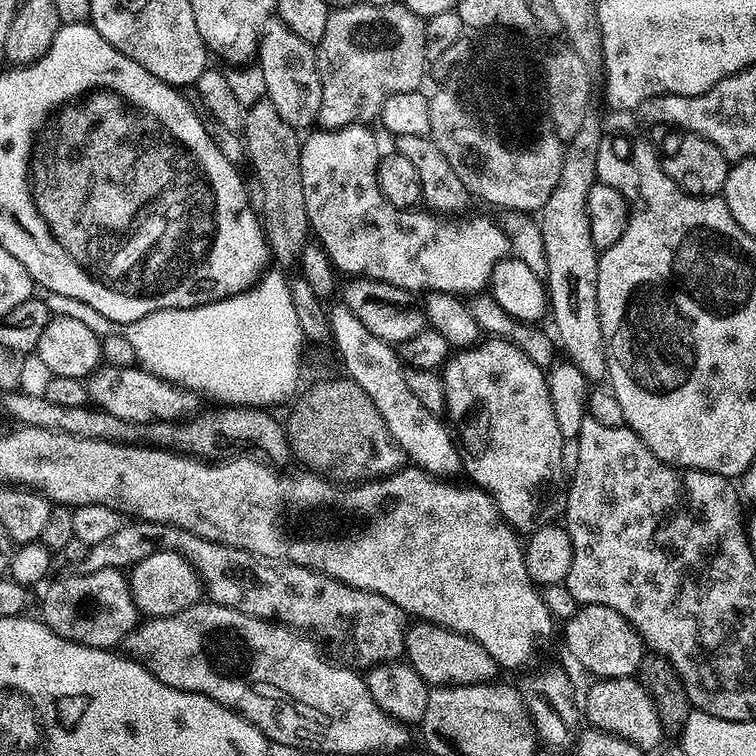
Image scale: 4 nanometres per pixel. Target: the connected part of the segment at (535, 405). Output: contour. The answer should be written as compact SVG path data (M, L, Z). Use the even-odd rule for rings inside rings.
M488 338L475 346L457 351L443 365L442 381L444 383L444 412L446 413L447 423L454 433L455 439L459 441L460 463L463 475L469 476L471 483L475 487L483 488L491 495L492 501L500 512L502 519L508 523L517 533L531 534L544 524L551 524L563 513L564 498L566 495L566 475L562 468L562 446L564 439L558 430L558 421L554 419L554 406L550 406L550 390L548 389L548 377L545 369L539 368L537 361L533 357L526 355L521 348L514 346L509 340L503 338Z

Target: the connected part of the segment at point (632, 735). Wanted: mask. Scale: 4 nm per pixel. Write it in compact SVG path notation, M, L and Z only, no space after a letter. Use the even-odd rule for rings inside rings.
M627 676L597 679L592 683L596 684L590 685L588 693L582 696L582 712L591 727L621 736L623 740L629 740L641 748L645 754L651 753L651 748L661 747L660 740L665 739L665 734L658 722L658 710L654 710L654 702L647 690L640 685L639 679Z

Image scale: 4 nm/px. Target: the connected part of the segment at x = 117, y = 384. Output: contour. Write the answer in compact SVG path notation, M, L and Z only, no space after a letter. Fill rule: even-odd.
M101 366L87 377L86 383L91 403L114 414L116 418L149 424L153 420L179 419L185 413L183 412L185 393L169 380L158 378L153 372L146 372L139 366L131 368Z

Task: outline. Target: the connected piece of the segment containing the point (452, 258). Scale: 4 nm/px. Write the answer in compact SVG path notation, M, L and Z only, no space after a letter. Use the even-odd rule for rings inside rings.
M363 123L348 124L341 128L324 128L316 132L312 130L303 137L300 146L300 169L302 170L302 190L304 191L304 201L306 202L306 214L308 215L308 226L311 235L315 237L319 245L324 248L326 254L333 267L341 273L348 273L354 278L367 278L370 280L381 280L387 284L393 284L399 288L406 288L409 292L419 293L419 288L423 290L431 290L433 292L451 292L453 294L476 294L489 287L492 271L499 260L505 259L509 255L510 245L508 243L508 235L504 233L503 227L499 223L496 224L492 220L487 220L484 216L476 216L473 220L466 220L462 224L460 222L440 222L444 224L436 224L437 217L429 214L427 211L421 210L405 210L403 208L395 208L390 206L390 202L386 202L386 198L382 194L382 190L378 186L378 178L376 171L380 165L380 157L382 149L376 141L376 136L371 132L371 127L365 126Z

